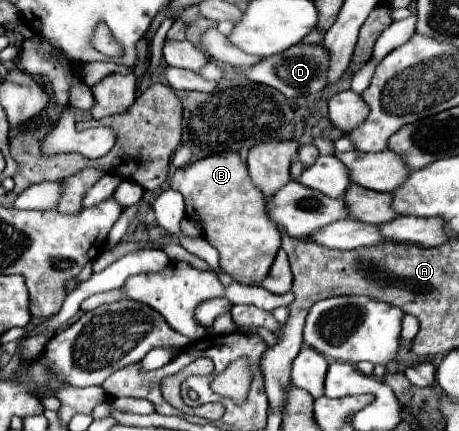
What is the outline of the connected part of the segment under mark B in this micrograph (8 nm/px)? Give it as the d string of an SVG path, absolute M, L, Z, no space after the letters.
M222 151L176 169L170 187L182 193L186 217L202 227L204 239L220 253L220 267L232 275L234 281L252 285L266 277L280 249L282 233L276 223L266 217L262 191L250 181L246 163L238 151Z

